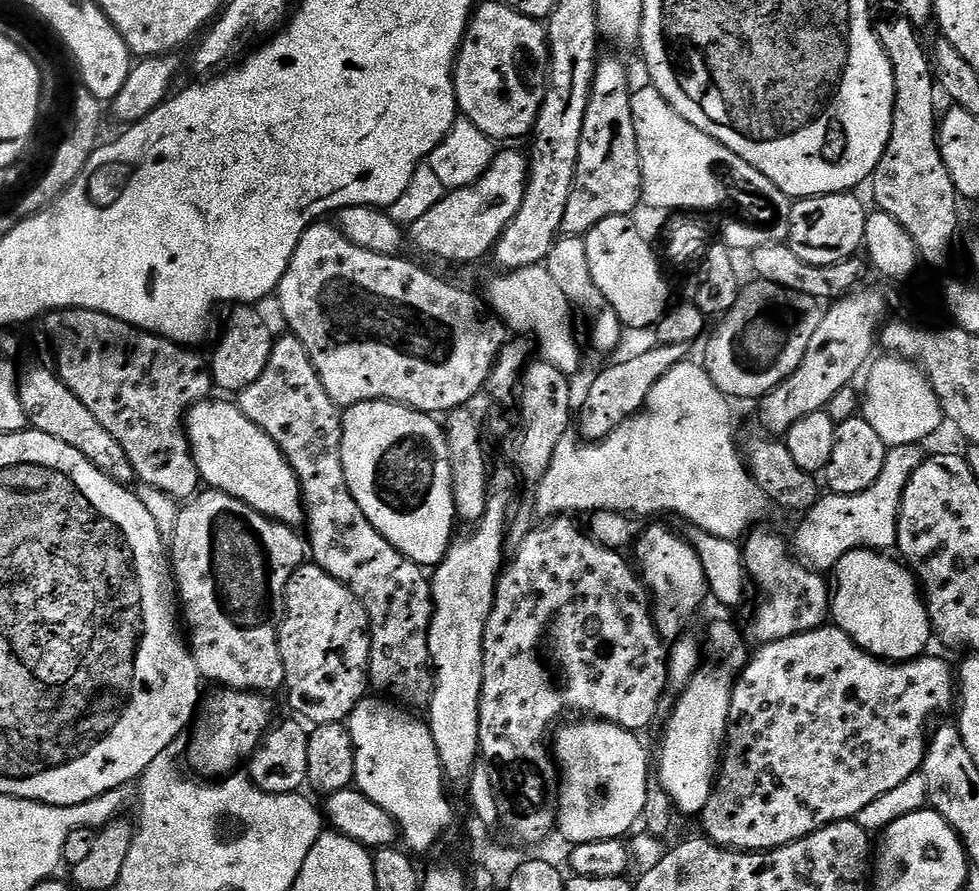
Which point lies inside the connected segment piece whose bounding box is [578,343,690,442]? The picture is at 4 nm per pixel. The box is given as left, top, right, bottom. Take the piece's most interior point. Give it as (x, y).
(618, 392)

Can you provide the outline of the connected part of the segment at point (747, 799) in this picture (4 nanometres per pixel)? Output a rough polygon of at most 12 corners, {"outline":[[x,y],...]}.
{"outline":[[757,647],[703,835],[763,852],[923,769],[958,676]]}

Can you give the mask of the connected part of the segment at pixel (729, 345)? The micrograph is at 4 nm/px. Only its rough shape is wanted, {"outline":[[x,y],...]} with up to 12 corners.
{"outline":[[759,278],[737,291],[702,367],[729,398],[789,380],[825,314]]}

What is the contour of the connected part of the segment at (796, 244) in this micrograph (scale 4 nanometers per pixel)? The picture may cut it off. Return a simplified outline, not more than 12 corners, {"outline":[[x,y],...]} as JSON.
{"outline":[[855,191],[797,199],[789,248],[814,266],[864,247]]}

